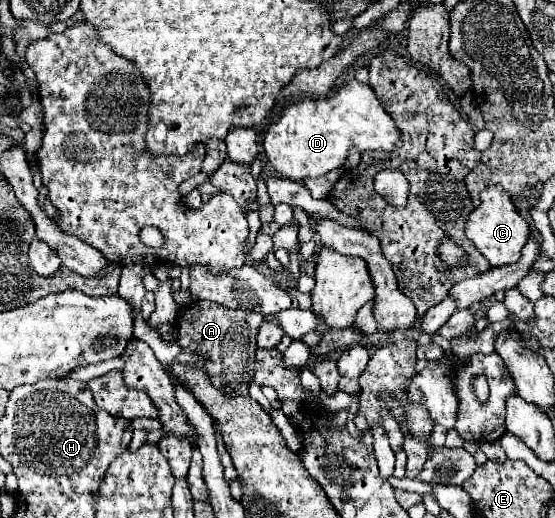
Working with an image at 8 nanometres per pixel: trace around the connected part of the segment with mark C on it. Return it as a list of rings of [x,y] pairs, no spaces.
[[[490,185],[490,189],[484,189],[480,193],[480,205],[468,215],[466,225],[466,237],[476,245],[476,249],[490,261],[490,265],[512,265],[520,259],[520,251],[528,241],[530,225],[526,219],[520,217],[512,197],[500,187]]]

